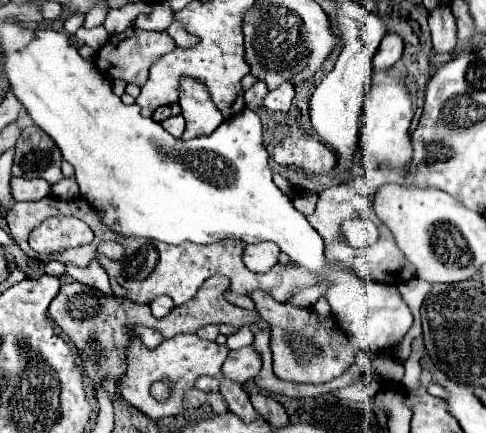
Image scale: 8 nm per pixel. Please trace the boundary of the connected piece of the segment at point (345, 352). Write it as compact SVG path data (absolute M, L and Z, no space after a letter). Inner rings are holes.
M255 293L251 297L255 301L257 313L271 325L271 351L273 351L273 371L279 379L283 381L293 381L293 383L327 383L339 375L343 375L351 365L355 358L353 347L347 343L345 335L341 335L341 331L329 329L325 323L319 321L315 309L299 309L291 303L275 303L267 293Z

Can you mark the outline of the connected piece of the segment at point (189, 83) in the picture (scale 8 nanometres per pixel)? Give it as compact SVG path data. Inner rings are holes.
M189 77L181 79L181 95L179 95L181 115L187 121L187 129L183 133L183 141L211 135L221 123L221 111L213 105L207 89Z

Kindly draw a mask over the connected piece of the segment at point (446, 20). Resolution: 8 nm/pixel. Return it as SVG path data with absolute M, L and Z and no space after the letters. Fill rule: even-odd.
M447 1L429 11L429 27L433 35L433 55L455 51L455 17L451 15L451 7Z

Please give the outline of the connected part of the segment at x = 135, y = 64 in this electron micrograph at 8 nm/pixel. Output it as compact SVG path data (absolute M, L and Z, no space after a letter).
M127 29L119 35L111 35L109 41L97 51L95 57L95 65L99 67L99 71L103 75L107 75L109 79L123 79L127 83L137 83L143 85L147 81L149 75L149 67L151 63L159 57L165 55L167 51L173 51L177 45L175 41L167 35L167 33L155 33L155 31L143 31L143 29Z

